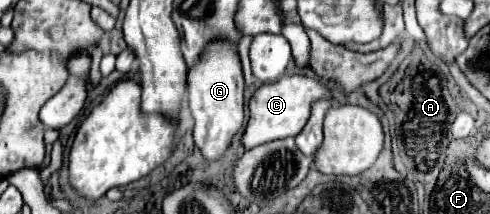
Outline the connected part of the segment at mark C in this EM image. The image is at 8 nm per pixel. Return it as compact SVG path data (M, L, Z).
M284 75L284 77L280 77L280 81L260 85L248 101L250 119L240 137L244 149L252 149L252 147L258 147L260 143L298 135L310 117L312 101L328 99L328 97L330 97L328 87L320 79L312 79L306 75Z

